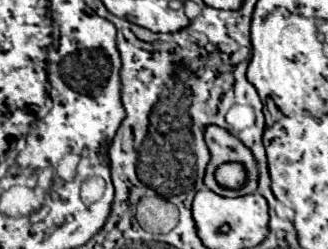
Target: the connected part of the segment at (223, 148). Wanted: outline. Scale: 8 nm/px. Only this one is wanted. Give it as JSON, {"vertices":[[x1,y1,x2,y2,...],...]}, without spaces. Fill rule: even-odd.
{"vertices":[[209,126,205,130,205,142,207,142,207,148,211,152,211,160,207,164,207,170,205,170,205,186,219,194,219,196,247,196,247,194,255,194,257,192,257,162,251,154,251,150,239,140,235,138,231,132,227,132,225,128,219,128,219,126],[223,162,241,162,247,166,247,170,255,170,255,184,247,184,243,186,241,190,233,192,233,190,223,190,217,186,215,178,213,178,213,170,223,164]]}

